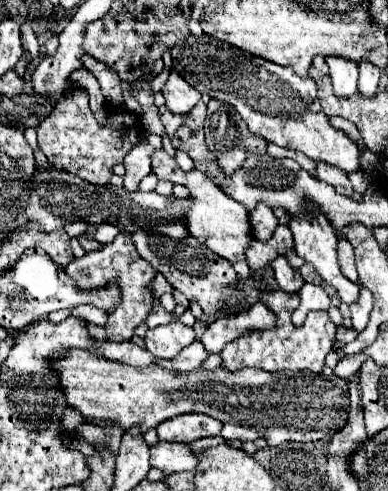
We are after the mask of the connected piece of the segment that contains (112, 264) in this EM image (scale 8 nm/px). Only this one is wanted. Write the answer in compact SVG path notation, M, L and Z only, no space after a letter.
M120 231L112 243L104 243L100 249L88 251L84 257L70 261L64 267L64 273L76 283L76 289L80 291L100 291L106 289L110 283L118 285L122 301L112 313L108 313L108 321L104 325L106 341L130 341L134 327L144 323L152 311L154 295L150 283L158 271L138 255L132 235L126 231Z

